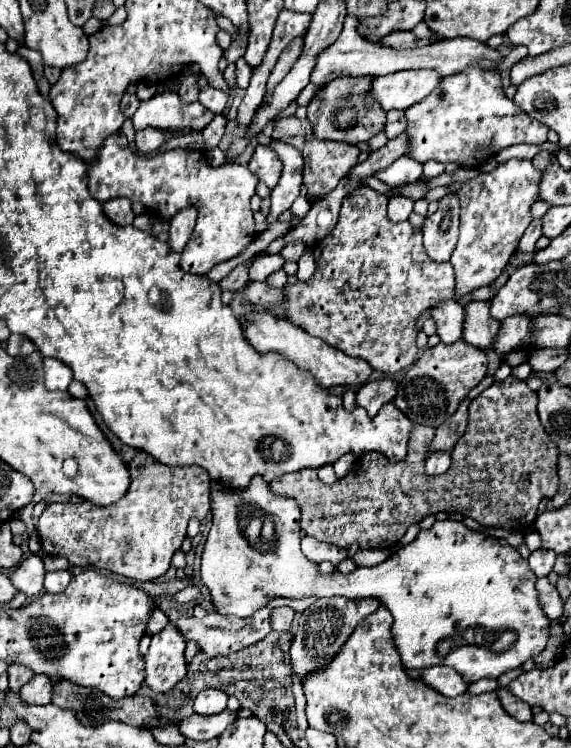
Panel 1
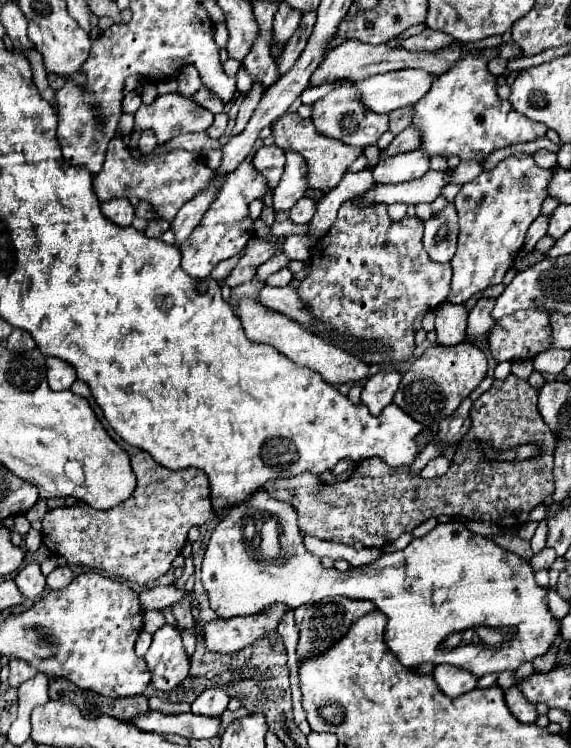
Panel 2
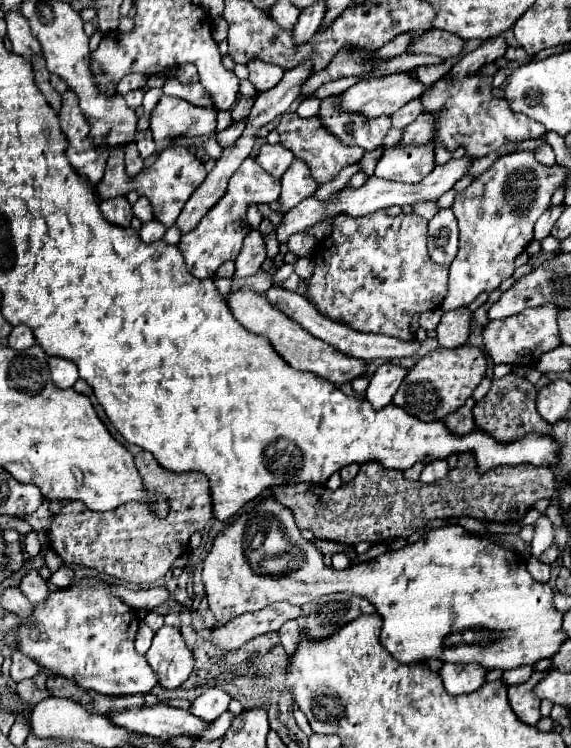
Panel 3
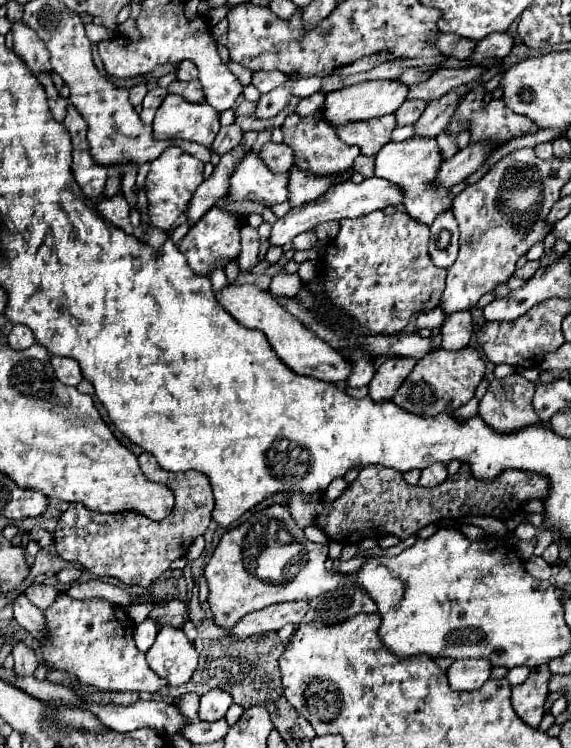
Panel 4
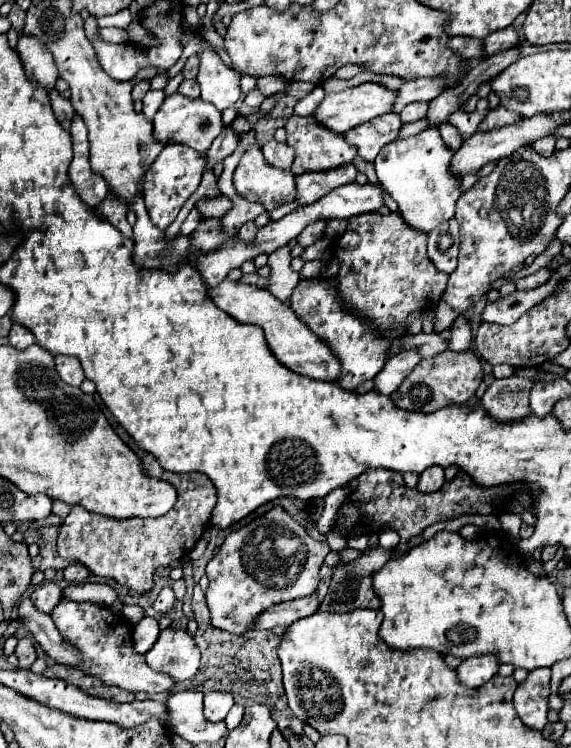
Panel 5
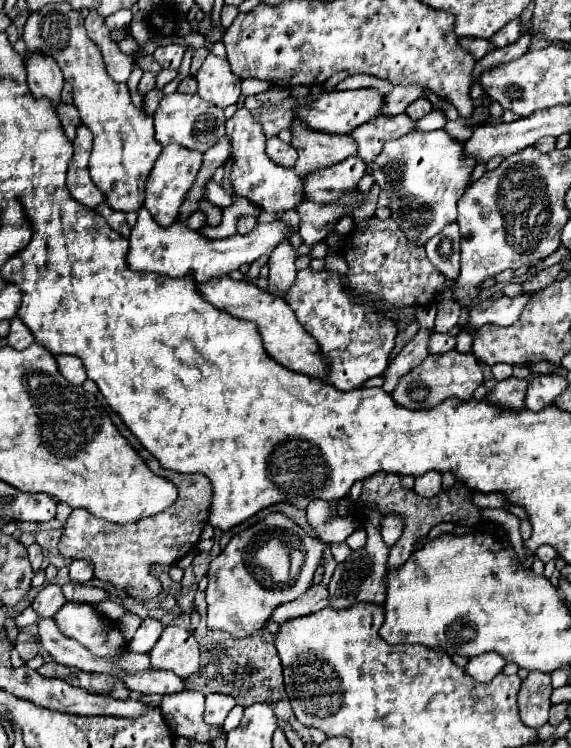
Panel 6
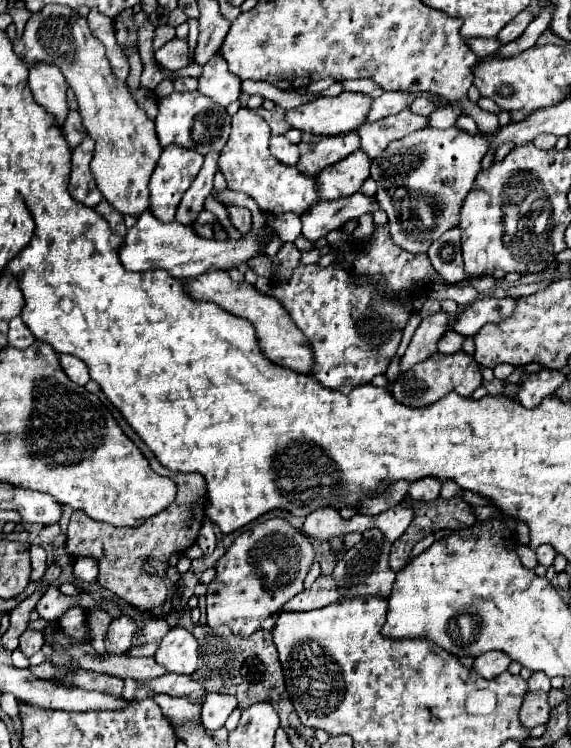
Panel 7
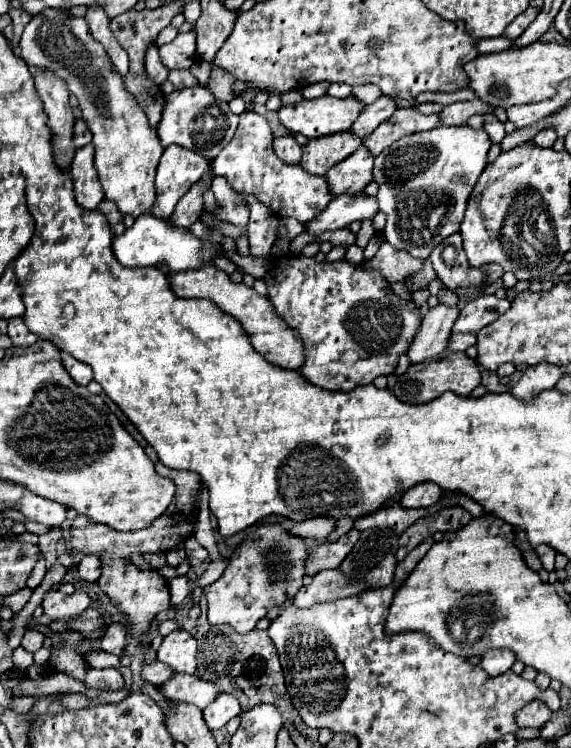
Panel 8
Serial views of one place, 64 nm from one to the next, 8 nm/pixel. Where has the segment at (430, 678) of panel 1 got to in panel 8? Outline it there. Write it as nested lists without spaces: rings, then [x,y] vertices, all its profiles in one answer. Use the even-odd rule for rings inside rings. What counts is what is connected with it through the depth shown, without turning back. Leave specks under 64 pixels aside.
[[[498,648],[498,650],[488,650],[482,660],[480,666],[486,670],[486,674],[490,676],[498,676],[504,674],[506,670],[510,670],[510,666],[516,662],[516,656],[510,650]]]

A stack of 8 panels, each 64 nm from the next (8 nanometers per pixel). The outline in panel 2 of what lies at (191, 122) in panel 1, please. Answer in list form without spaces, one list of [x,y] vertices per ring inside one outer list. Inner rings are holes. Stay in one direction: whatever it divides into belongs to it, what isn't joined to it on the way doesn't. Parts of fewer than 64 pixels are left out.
[[[180,94],[158,96],[152,104],[142,104],[134,114],[133,130],[154,130],[158,142],[166,142],[182,132],[204,132],[214,114]]]

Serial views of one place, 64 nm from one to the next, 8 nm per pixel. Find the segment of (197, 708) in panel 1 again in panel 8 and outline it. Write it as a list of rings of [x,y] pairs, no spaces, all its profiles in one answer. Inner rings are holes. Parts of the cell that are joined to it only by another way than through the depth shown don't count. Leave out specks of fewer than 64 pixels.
[[[220,694],[202,712],[204,712],[204,722],[208,724],[208,728],[218,730],[218,728],[224,728],[228,724],[228,720],[238,716],[242,710],[240,710],[238,700],[232,694]]]

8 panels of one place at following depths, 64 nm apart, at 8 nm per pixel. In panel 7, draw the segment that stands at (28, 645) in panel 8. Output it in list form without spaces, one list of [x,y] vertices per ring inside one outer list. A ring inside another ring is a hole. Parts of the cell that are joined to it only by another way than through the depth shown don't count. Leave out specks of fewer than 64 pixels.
[[[26,630],[22,636],[20,636],[20,650],[26,658],[34,656],[44,644],[44,638],[42,638],[42,632],[36,632],[36,630]]]

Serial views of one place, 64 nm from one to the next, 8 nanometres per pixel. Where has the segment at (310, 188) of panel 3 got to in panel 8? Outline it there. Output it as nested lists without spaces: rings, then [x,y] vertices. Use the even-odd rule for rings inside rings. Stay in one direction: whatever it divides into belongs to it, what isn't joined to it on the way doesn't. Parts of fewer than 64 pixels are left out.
[[[360,146],[346,162],[338,162],[334,170],[326,172],[326,182],[330,186],[330,194],[360,194],[364,186],[372,180],[372,168],[374,168],[374,156]]]

